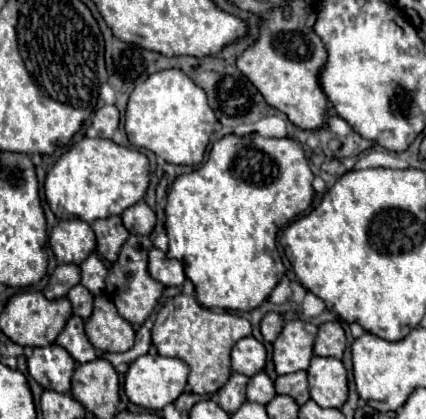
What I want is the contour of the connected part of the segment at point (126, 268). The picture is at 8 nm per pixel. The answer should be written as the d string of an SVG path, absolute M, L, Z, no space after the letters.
M130 234L130 238L124 242L118 260L112 264L108 280L106 280L106 296L112 300L118 308L118 312L130 322L130 324L142 324L154 310L158 298L162 296L164 286L156 282L148 274L148 250L152 248L152 240L148 236L136 236Z

